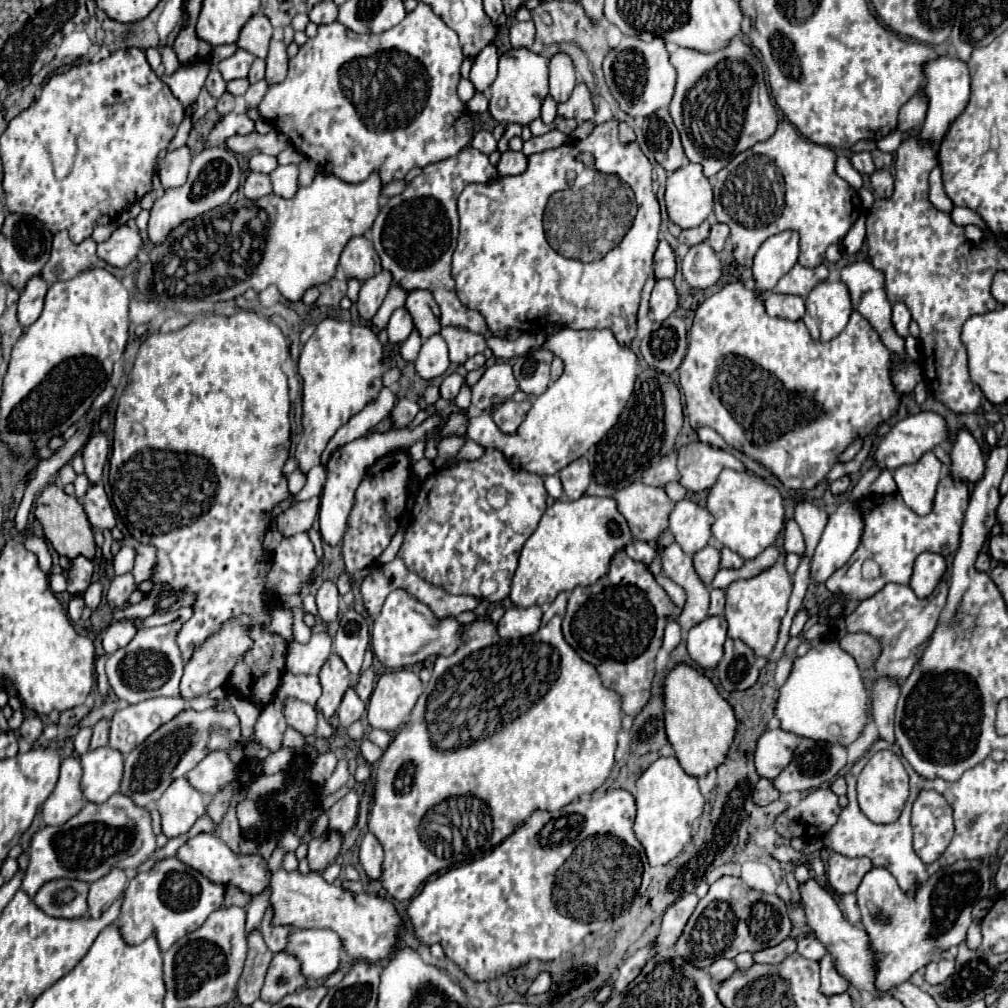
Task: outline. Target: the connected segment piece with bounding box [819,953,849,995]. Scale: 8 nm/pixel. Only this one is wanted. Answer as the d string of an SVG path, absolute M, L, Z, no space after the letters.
M827 953L821 961L821 991L827 995L835 995L835 993L845 993L849 987L849 981L845 981L845 977L841 977L833 965L831 955Z

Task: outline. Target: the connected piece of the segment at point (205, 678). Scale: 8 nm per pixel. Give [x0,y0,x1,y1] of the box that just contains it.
[181,617,251,699]

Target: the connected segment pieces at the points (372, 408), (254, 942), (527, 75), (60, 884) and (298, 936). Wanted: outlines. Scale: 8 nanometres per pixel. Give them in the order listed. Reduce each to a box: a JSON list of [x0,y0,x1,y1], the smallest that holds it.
[[321,387,397,466],[237,929,273,1005],[489,49,549,125],[33,879,89,919],[285,929,343,979]]

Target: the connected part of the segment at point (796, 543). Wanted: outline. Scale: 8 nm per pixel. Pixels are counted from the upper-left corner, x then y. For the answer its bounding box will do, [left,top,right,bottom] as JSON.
[783,519,805,555]

